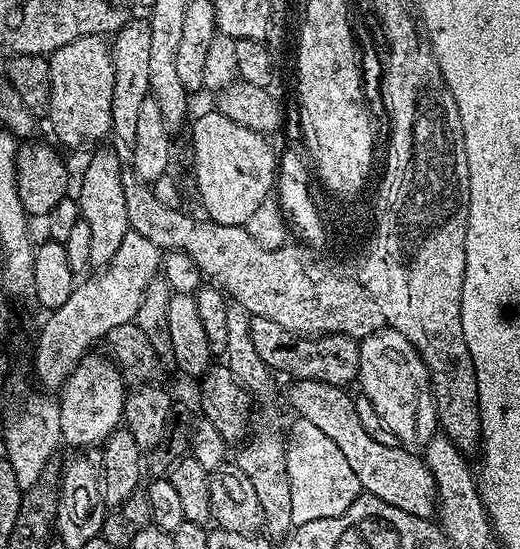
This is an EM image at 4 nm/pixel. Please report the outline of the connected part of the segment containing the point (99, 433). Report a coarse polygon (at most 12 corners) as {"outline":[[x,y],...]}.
{"outline":[[85,355],[59,390],[67,446],[97,446],[123,420],[121,370]]}

